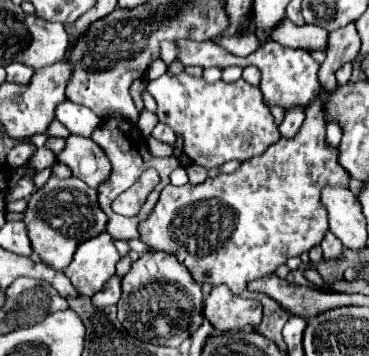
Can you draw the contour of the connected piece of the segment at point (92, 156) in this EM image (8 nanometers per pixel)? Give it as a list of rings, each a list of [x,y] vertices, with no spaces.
[[[69,136],[65,150],[57,154],[57,160],[65,162],[71,172],[91,188],[107,182],[111,174],[111,164],[105,152],[91,138]]]

